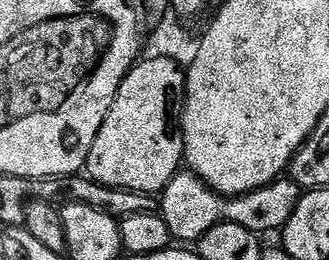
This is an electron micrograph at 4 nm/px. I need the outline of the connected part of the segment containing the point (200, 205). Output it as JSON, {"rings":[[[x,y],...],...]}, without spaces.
{"rings":[[[182,170],[170,180],[161,193],[160,214],[168,222],[170,233],[177,241],[180,239],[194,244],[216,224],[236,224],[259,234],[281,231],[299,204],[301,195],[302,189],[299,185],[292,178],[284,176],[266,187],[249,192],[248,195],[222,196],[212,191],[194,173]]]}

